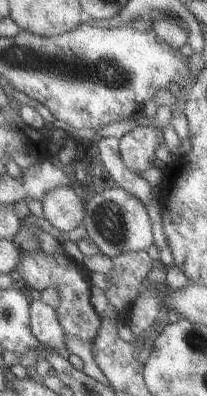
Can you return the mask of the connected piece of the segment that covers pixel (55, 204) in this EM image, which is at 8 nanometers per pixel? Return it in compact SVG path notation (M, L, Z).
M54 187L42 195L42 218L61 232L81 226L85 208L76 187Z

